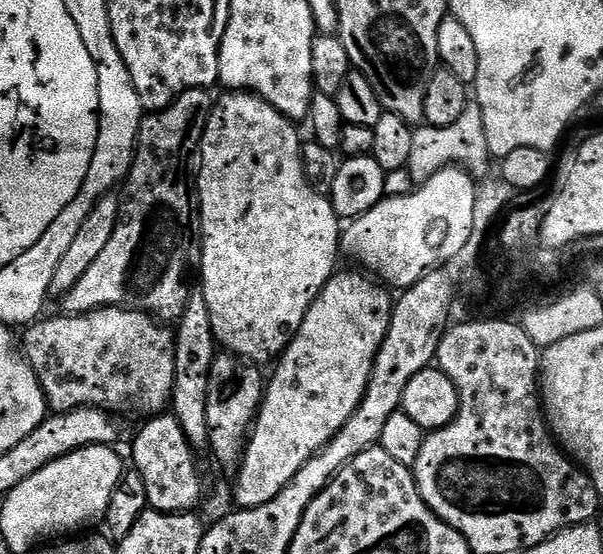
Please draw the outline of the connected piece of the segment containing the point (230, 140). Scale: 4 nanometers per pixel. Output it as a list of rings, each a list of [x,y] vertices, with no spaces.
[[[225,93],[216,100],[211,117],[207,121],[205,136],[201,142],[201,157],[199,170],[195,176],[197,184],[197,198],[201,200],[201,237],[203,246],[201,249],[201,261],[199,264],[199,279],[201,275],[201,287],[199,294],[207,301],[207,309],[211,313],[211,329],[213,338],[228,354],[239,355],[246,361],[252,361],[258,365],[276,360],[281,352],[289,345],[291,336],[303,325],[303,317],[311,309],[315,297],[329,284],[338,270],[339,244],[341,241],[342,224],[337,214],[333,212],[332,202],[321,196],[322,192],[314,187],[305,176],[305,166],[301,160],[303,139],[297,136],[297,131],[292,122],[277,112],[267,101],[263,101],[257,95],[248,93]]]

